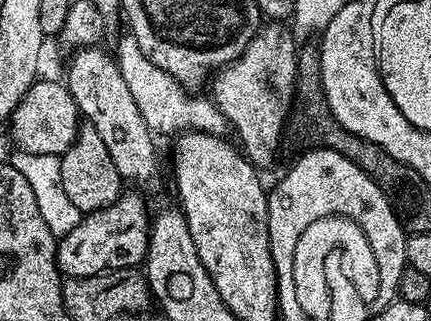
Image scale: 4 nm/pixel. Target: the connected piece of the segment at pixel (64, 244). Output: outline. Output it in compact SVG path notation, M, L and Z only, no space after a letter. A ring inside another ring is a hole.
M123 193L112 205L83 214L82 220L69 233L57 240L58 270L66 279L103 275L106 271L134 269L145 260L150 240L151 212L138 195Z

